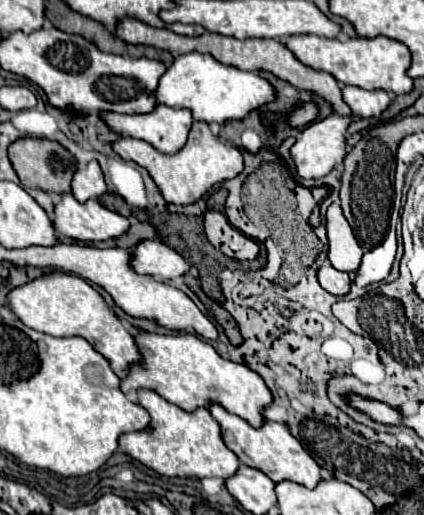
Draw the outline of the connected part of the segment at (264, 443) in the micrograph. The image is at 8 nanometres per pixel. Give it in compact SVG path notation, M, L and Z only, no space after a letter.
M210 403L210 413L218 421L222 429L222 437L226 447L236 453L236 457L254 469L264 471L272 481L296 481L306 485L308 489L314 489L314 485L320 481L320 467L318 463L308 455L308 451L300 445L300 441L288 431L284 423L272 421L272 419L262 419L260 427L252 427L246 419L228 413L220 403Z

